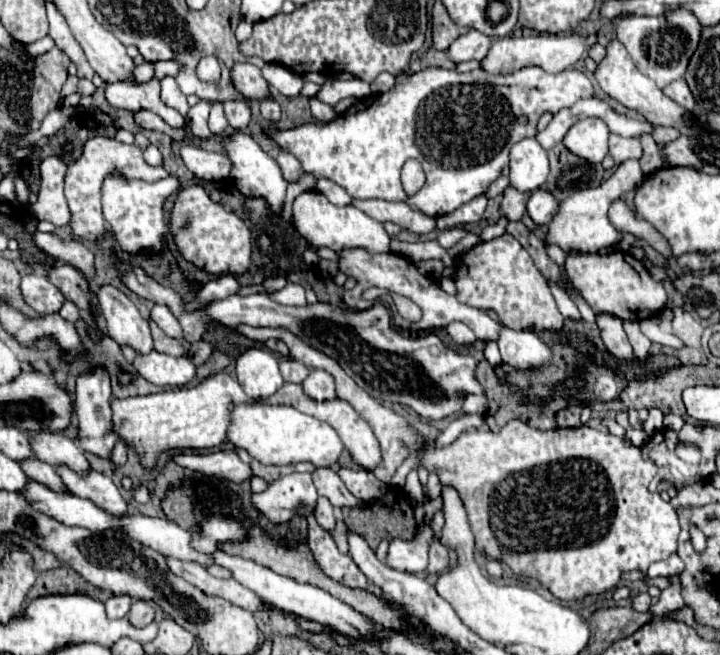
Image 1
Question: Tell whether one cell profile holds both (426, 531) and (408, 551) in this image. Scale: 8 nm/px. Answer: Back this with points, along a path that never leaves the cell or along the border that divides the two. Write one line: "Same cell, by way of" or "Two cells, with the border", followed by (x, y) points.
Same cell, by way of (416, 542)

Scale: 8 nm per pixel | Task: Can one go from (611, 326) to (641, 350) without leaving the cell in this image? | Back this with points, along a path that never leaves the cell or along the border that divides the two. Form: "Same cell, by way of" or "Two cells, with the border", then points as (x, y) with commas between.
Two cells, with the border (623, 321), (623, 327), (626, 331), (626, 334), (628, 335), (630, 344), (632, 345), (635, 359)

